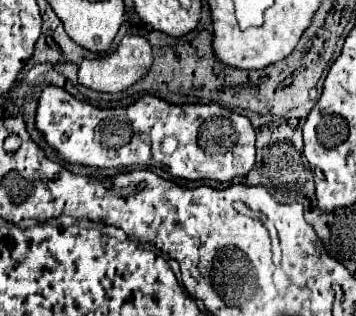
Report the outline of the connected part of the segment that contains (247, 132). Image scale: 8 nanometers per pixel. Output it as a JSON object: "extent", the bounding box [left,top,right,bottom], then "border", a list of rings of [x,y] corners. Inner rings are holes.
{"extent":[36,86,256,182],"border":[[[46,86],[42,90],[42,96],[38,100],[38,108],[36,108],[36,130],[44,136],[44,140],[70,164],[80,164],[80,166],[92,166],[92,168],[126,168],[126,166],[156,166],[156,168],[164,168],[168,174],[176,176],[176,178],[184,178],[184,180],[216,180],[216,182],[230,182],[236,176],[246,176],[254,164],[256,164],[256,134],[252,130],[252,124],[246,116],[240,116],[232,110],[226,110],[218,104],[170,104],[166,100],[160,100],[156,96],[144,96],[138,102],[134,102],[128,108],[112,108],[112,110],[98,110],[90,104],[84,104],[80,100],[76,100],[74,96],[70,96],[66,90],[58,88],[58,86]],[[166,136],[174,136],[178,138],[178,148],[172,154],[164,154],[162,148],[162,140]]]}

